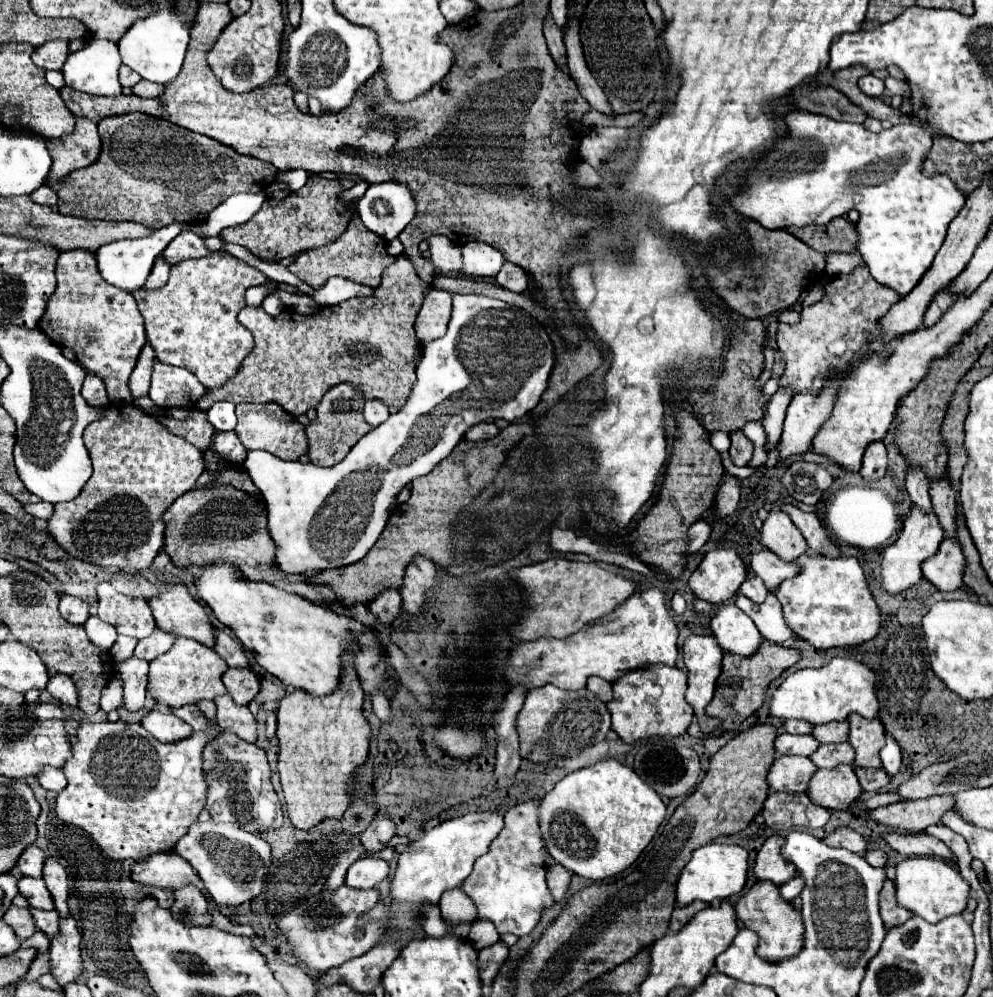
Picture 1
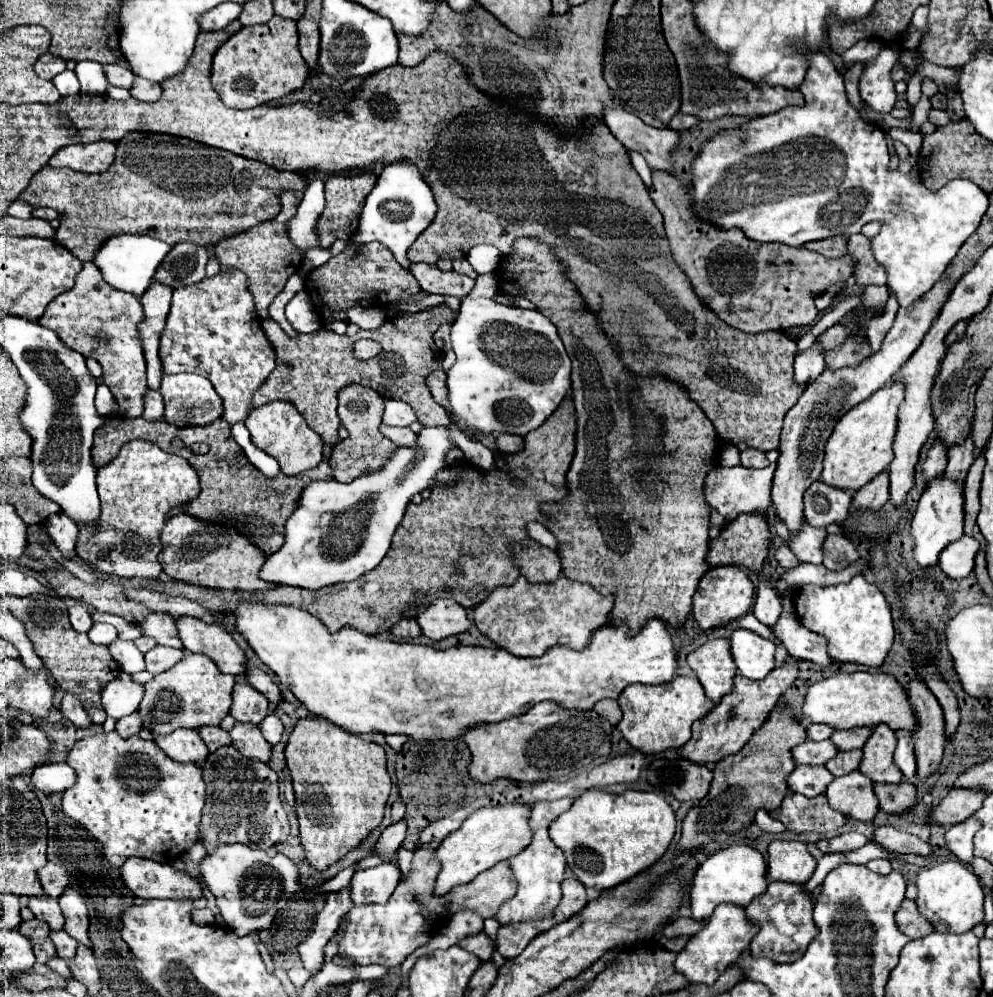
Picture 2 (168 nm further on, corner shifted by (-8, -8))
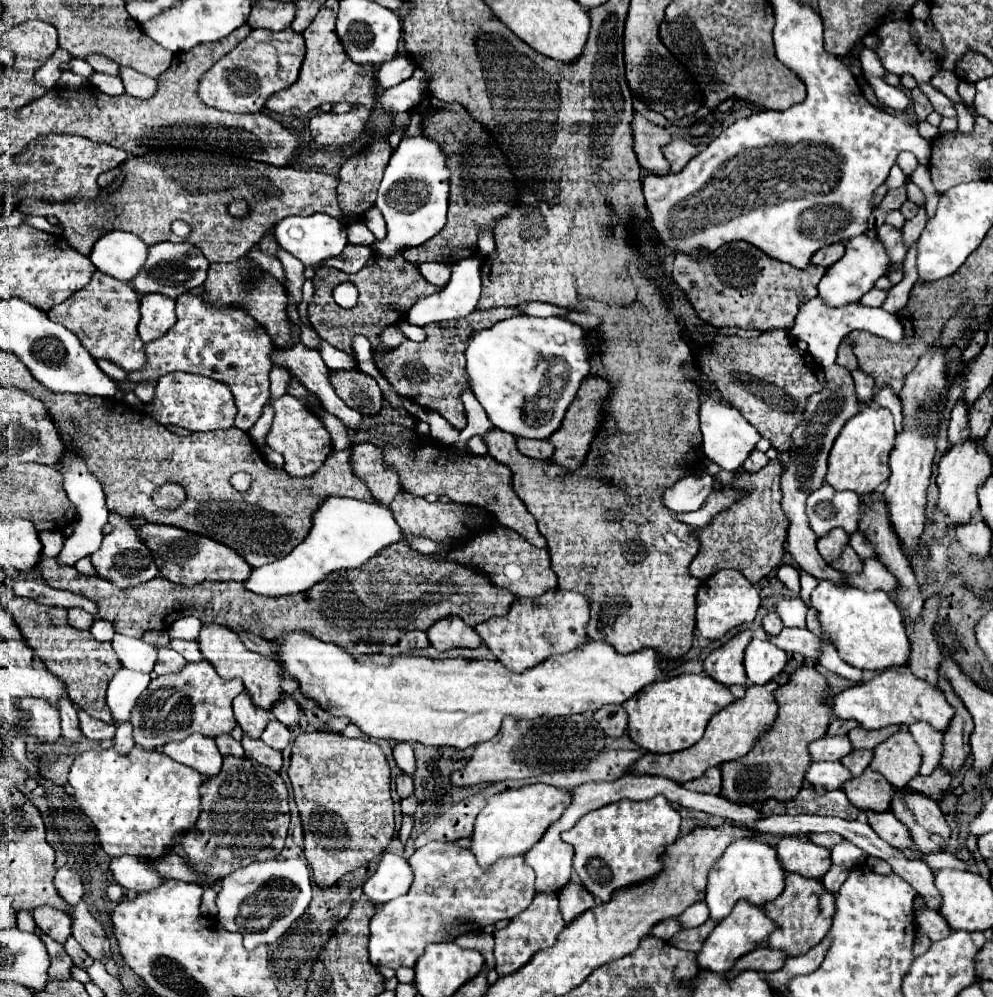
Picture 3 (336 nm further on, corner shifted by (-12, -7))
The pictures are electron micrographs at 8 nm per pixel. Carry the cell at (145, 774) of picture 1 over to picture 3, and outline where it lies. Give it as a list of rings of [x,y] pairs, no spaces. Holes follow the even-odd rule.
[[[134,745],[128,755],[120,755],[114,747],[80,753],[70,767],[68,783],[74,787],[72,799],[94,823],[100,845],[112,859],[134,855],[154,861],[170,853],[174,841],[196,825],[204,777],[168,759],[162,751],[146,751]]]

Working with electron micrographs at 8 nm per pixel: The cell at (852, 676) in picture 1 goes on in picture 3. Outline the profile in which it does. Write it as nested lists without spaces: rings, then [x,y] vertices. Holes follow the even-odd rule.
[[[910,671],[906,673],[880,673],[866,683],[852,685],[832,699],[832,711],[838,719],[854,719],[864,729],[880,729],[886,725],[912,725],[916,721],[926,721],[944,731],[954,715],[954,709],[948,705],[944,693],[938,687],[928,685],[922,679],[916,679]]]

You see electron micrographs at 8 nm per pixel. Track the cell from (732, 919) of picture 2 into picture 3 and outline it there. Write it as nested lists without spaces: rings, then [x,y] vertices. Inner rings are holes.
[[[740,901],[732,909],[732,913],[712,929],[702,949],[696,953],[696,963],[700,969],[712,971],[716,975],[726,975],[742,955],[760,947],[760,943],[764,943],[774,929],[776,929],[776,923],[770,917],[766,917],[766,913],[760,907]]]

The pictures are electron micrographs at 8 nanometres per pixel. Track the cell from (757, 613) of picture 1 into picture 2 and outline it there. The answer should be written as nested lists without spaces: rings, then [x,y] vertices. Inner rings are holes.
[[[784,612],[772,632],[776,632],[776,638],[784,644],[790,656],[798,660],[810,660],[818,666],[832,664],[832,658],[826,650],[826,638],[804,628],[796,616]]]

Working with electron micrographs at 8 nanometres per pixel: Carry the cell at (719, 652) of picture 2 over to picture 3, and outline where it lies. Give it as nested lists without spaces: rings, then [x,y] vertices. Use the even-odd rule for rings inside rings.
[[[742,631],[730,641],[726,641],[722,647],[714,649],[706,661],[704,671],[718,683],[730,687],[730,685],[746,685],[746,673],[744,673],[744,649],[748,641],[752,639],[750,631]]]

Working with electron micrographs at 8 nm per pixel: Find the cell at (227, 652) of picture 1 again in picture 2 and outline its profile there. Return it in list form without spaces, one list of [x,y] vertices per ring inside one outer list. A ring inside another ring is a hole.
[[[248,666],[246,682],[248,682],[250,686],[254,686],[258,692],[262,692],[262,694],[270,700],[270,704],[272,704],[272,706],[278,706],[278,704],[282,702],[280,688],[272,682],[272,678],[270,678],[266,672],[258,670],[256,666]]]

